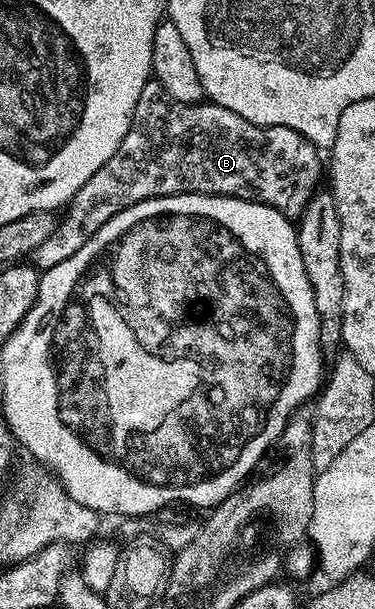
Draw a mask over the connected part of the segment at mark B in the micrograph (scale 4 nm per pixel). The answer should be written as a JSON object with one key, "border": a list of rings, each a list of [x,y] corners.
{"border":[[[152,78],[140,90],[124,142],[65,205],[54,233],[36,246],[32,263],[39,270],[60,266],[91,240],[108,218],[128,206],[180,192],[235,196],[267,204],[291,218],[301,217],[319,191],[318,179],[324,176],[324,160],[318,156],[319,148],[288,126],[264,128],[213,102],[185,104]]]}

